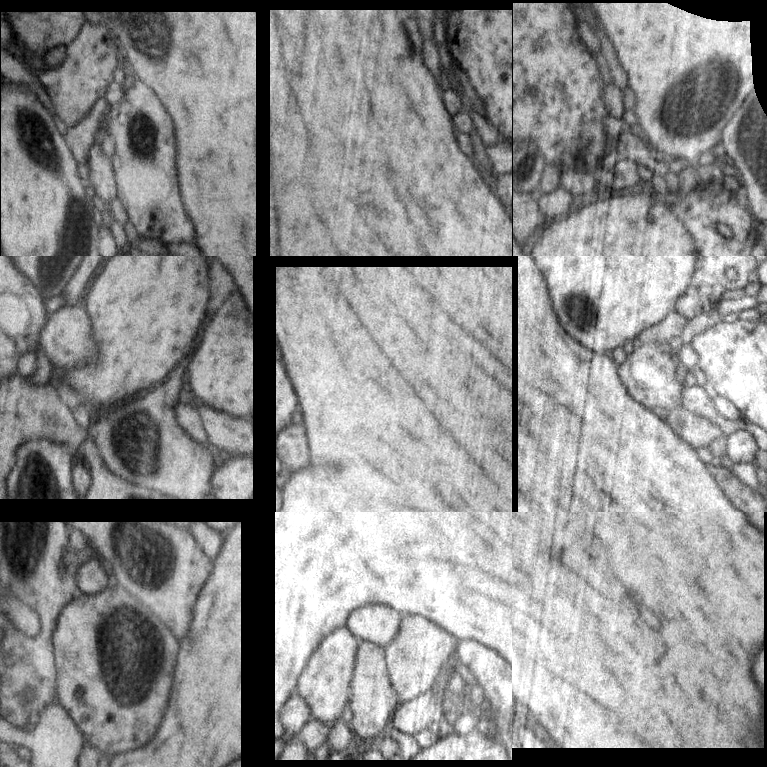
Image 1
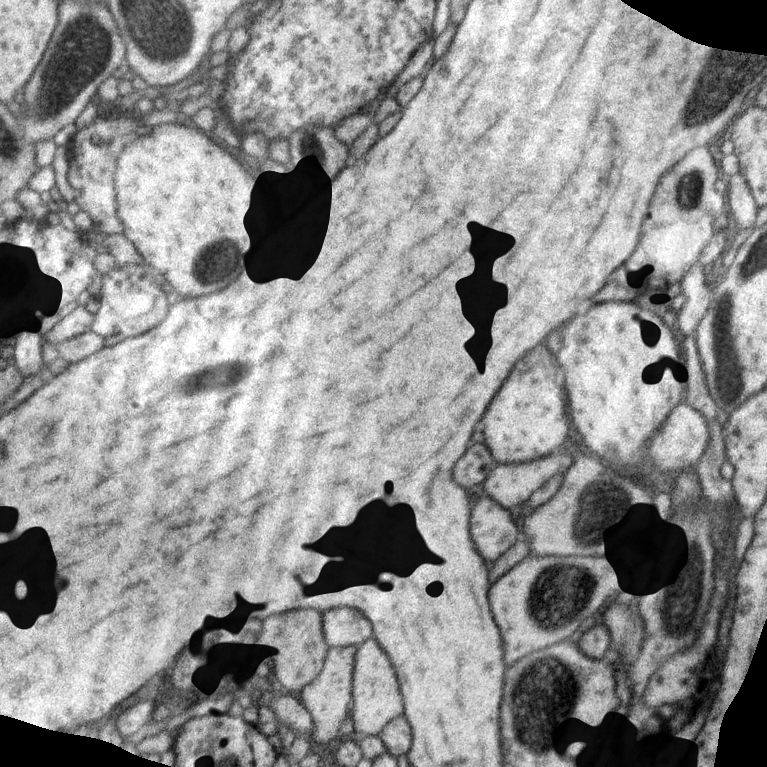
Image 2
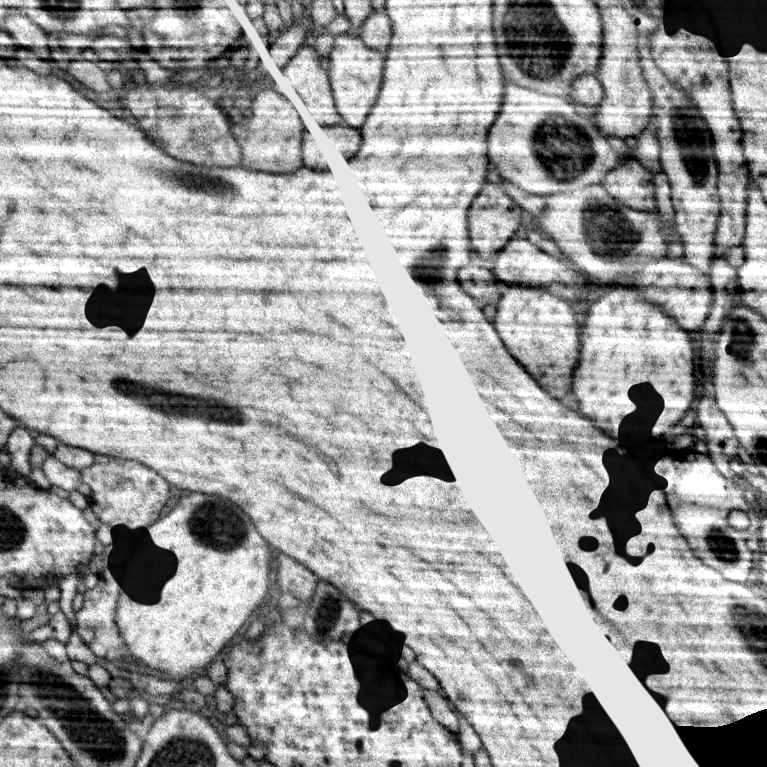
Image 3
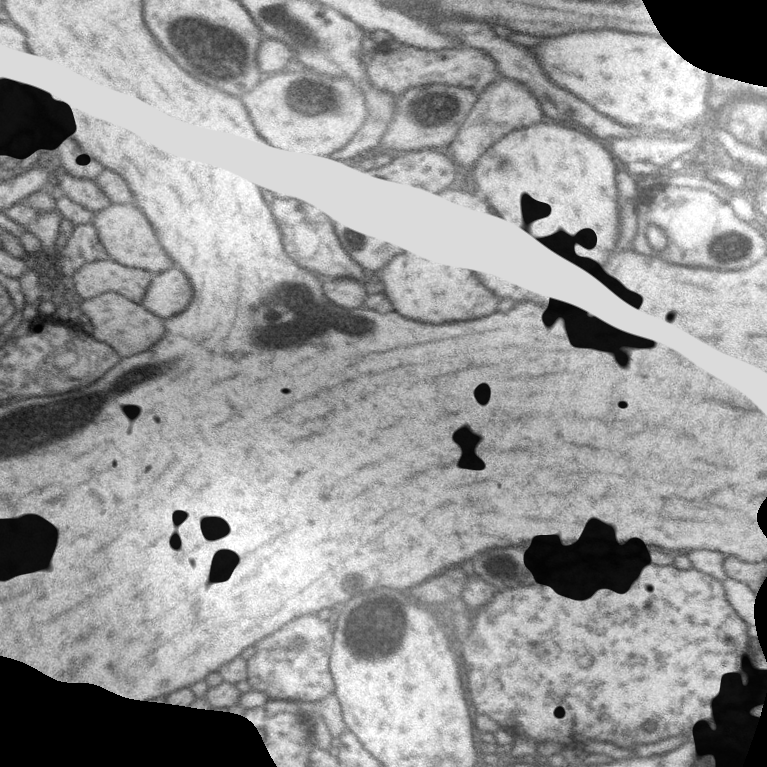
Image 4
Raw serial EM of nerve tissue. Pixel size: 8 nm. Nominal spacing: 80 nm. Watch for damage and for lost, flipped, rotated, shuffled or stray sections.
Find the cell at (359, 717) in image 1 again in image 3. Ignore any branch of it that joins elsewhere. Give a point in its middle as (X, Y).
(303, 76)

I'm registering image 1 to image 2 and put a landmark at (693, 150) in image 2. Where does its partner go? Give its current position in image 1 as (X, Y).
(147, 87)

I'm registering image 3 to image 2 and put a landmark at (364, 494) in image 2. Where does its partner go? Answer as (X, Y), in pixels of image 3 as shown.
(343, 282)

